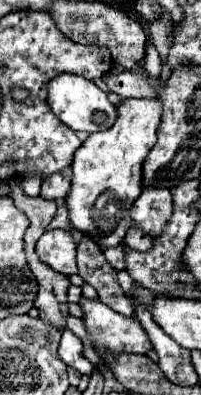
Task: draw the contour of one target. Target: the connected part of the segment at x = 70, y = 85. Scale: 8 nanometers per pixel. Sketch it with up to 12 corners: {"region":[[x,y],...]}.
{"region":[[80,75],[50,81],[48,103],[72,131],[106,131],[116,105]]}

